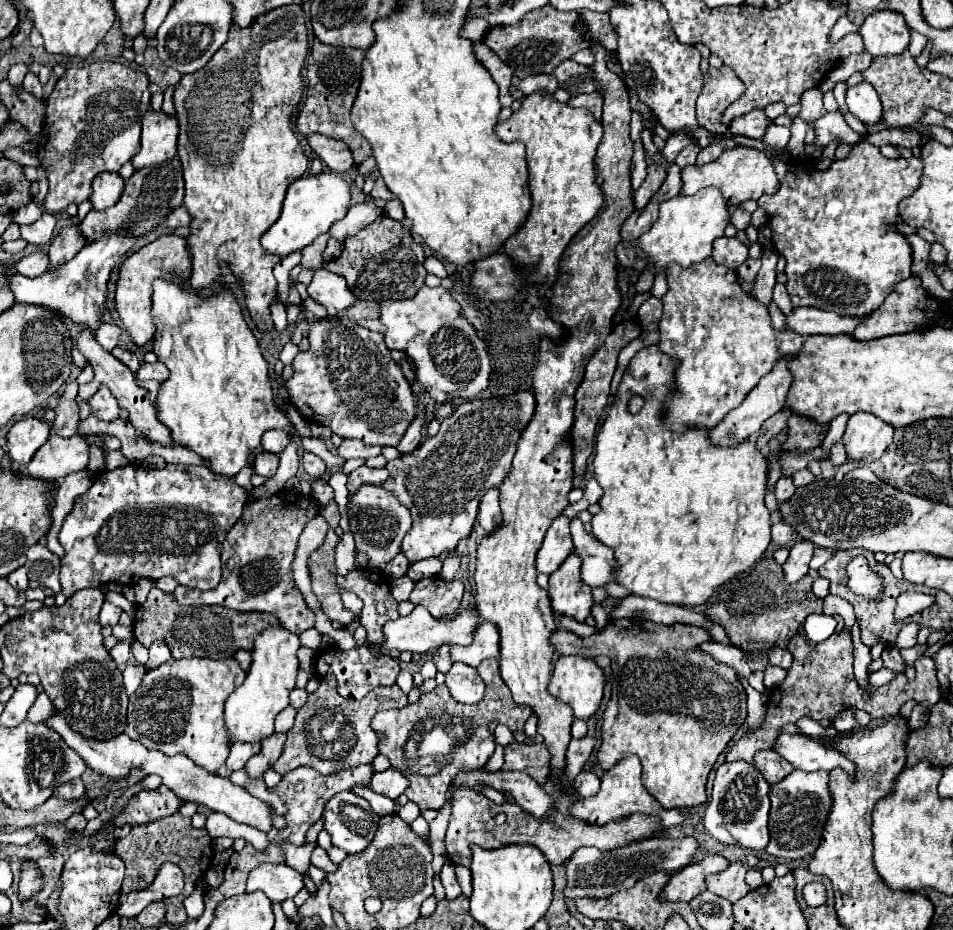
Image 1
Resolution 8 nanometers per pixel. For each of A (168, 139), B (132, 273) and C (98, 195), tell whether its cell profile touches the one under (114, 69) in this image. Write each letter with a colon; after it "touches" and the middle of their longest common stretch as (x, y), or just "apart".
A: touches (140, 136)
B: apart
C: touches (95, 176)

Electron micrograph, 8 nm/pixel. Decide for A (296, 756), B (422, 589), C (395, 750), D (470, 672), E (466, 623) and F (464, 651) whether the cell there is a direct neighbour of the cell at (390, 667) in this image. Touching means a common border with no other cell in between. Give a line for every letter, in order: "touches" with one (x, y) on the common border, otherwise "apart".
A: touches (363, 696)
B: apart
C: apart
D: apart
E: touches (373, 658)
F: apart

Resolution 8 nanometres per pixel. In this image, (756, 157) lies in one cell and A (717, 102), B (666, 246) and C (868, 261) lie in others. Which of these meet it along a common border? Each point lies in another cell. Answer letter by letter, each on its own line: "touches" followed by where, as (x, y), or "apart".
A: apart
B: touches (705, 188)
C: touches (776, 176)

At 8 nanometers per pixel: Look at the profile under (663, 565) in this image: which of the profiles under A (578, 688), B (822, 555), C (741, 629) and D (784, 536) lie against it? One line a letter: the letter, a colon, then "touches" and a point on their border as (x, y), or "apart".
A: apart
B: apart
C: touches (734, 577)
D: touches (769, 534)

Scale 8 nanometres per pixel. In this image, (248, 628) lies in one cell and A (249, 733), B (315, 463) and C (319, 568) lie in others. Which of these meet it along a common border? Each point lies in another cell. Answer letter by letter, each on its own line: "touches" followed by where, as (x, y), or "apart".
A: touches (263, 632)
B: apart
C: apart

